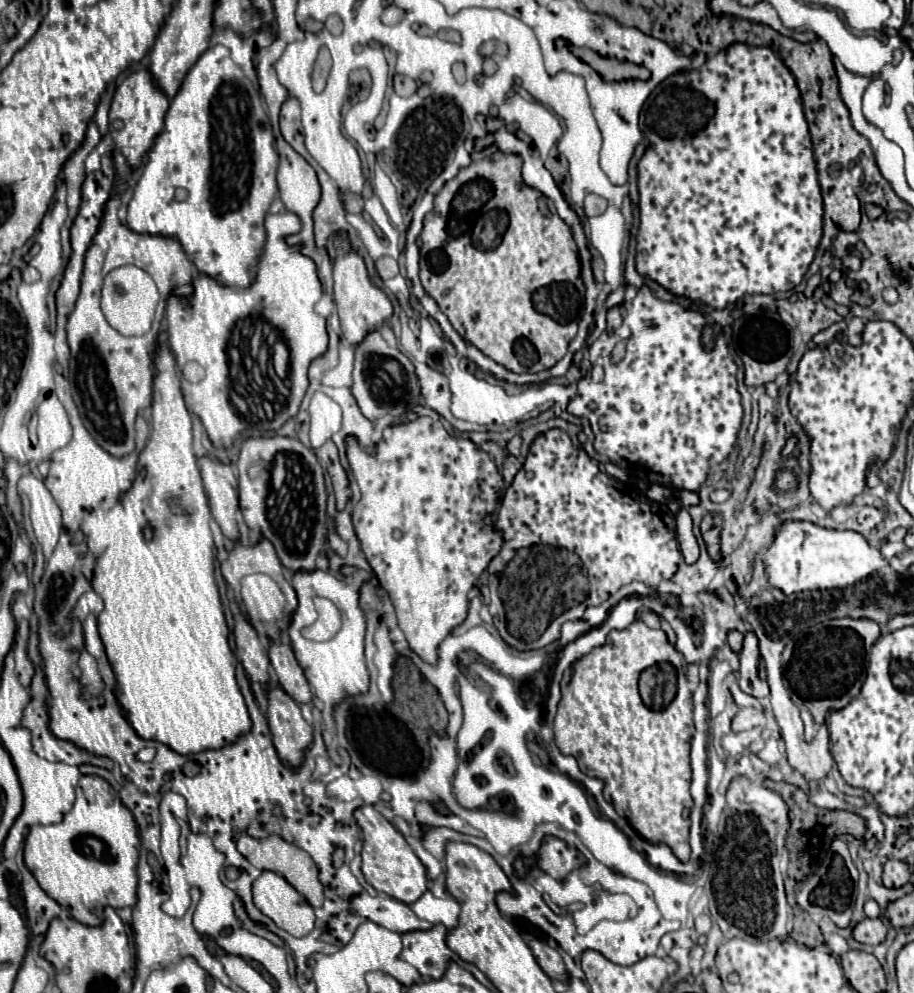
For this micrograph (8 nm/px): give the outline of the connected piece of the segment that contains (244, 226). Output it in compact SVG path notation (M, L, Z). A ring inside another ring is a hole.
M214 45L210 49L206 49L200 59L192 65L192 69L186 73L178 93L170 99L170 107L166 111L164 117L164 129L162 133L156 135L152 147L146 153L146 165L138 175L138 183L134 187L132 199L128 203L128 227L136 233L150 233L150 235L168 235L168 237L176 237L184 251L190 253L190 259L194 261L194 265L198 267L200 273L206 273L214 279L218 279L224 285L234 285L234 287L248 287L254 277L256 277L256 265L258 265L258 257L262 253L264 247L264 217L268 213L268 207L278 191L276 185L276 169L278 169L278 151L274 147L274 135L272 135L272 127L270 127L270 119L262 107L262 99L258 89L254 87L254 83L244 75L244 71L230 59L230 49L224 45ZM182 187L188 191L188 197L184 201L176 201L174 193L176 189Z

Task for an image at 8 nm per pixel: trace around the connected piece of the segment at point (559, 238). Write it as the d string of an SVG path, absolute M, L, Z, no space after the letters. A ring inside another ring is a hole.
M496 151L494 157L490 159L472 161L442 187L442 191L434 199L434 209L424 217L424 229L418 237L420 279L426 293L438 303L438 307L448 315L452 327L466 341L470 341L482 353L486 353L496 363L504 365L514 373L538 373L554 367L568 351L568 343L576 335L580 315L584 311L586 287L580 275L580 259L570 227L566 225L564 219L560 219L550 199L546 199L550 215L542 215L538 207L540 199L538 191L522 183L520 169L522 169L520 155ZM476 177L484 177L494 185L494 197L488 201L488 209L502 209L508 213L510 219L504 239L492 251L478 251L480 247L472 245L470 239L466 237L456 239L446 233L446 219L450 213L452 197L464 183ZM446 289L450 289L448 295L444 295Z

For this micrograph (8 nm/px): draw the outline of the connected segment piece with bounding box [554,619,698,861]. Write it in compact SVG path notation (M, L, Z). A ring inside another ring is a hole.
M634 621L628 629L610 631L602 647L596 647L588 655L572 663L568 677L562 683L562 699L554 721L554 739L564 755L578 759L580 769L586 775L594 775L606 783L604 797L614 805L618 815L626 815L630 825L652 843L666 843L680 861L690 859L688 829L690 829L690 737L695 732L693 723L692 693L698 687L698 671L684 661L684 655L670 645L664 631L648 629L642 621ZM656 661L670 661L680 675L680 689L676 701L664 711L650 711L638 695L640 673Z

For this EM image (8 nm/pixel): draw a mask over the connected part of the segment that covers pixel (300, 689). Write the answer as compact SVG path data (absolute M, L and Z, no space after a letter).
M270 641L268 655L270 655L270 663L274 667L274 673L278 677L280 687L288 695L292 695L292 699L296 703L308 703L312 699L312 693L308 689L308 681L304 677L302 667L298 665L298 661L294 657L290 643Z

